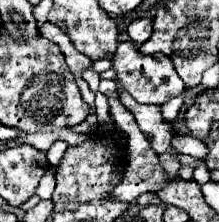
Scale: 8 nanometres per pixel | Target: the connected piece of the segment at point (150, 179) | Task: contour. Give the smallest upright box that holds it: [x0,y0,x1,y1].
[99,80,171,204]

